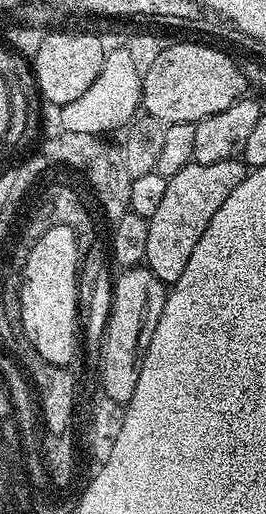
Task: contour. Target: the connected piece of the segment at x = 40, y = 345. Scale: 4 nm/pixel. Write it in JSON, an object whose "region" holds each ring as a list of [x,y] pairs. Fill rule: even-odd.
{"region":[[[64,225],[51,226],[34,243],[24,263],[19,287],[21,323],[41,359],[68,361],[81,349],[78,281],[81,262],[79,239]]]}

